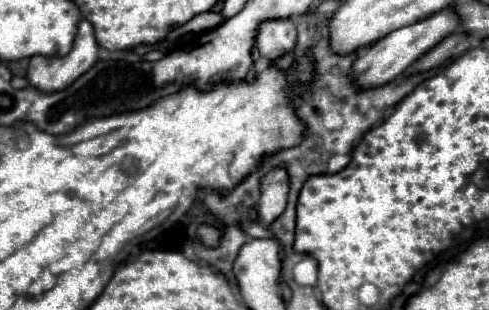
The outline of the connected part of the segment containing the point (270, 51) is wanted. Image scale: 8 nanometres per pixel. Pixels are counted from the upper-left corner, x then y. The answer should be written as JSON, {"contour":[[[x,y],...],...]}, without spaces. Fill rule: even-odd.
{"contour":[[[276,18],[276,20],[260,22],[256,44],[258,44],[260,56],[266,58],[268,62],[274,62],[284,54],[290,54],[296,46],[294,18]]]}

